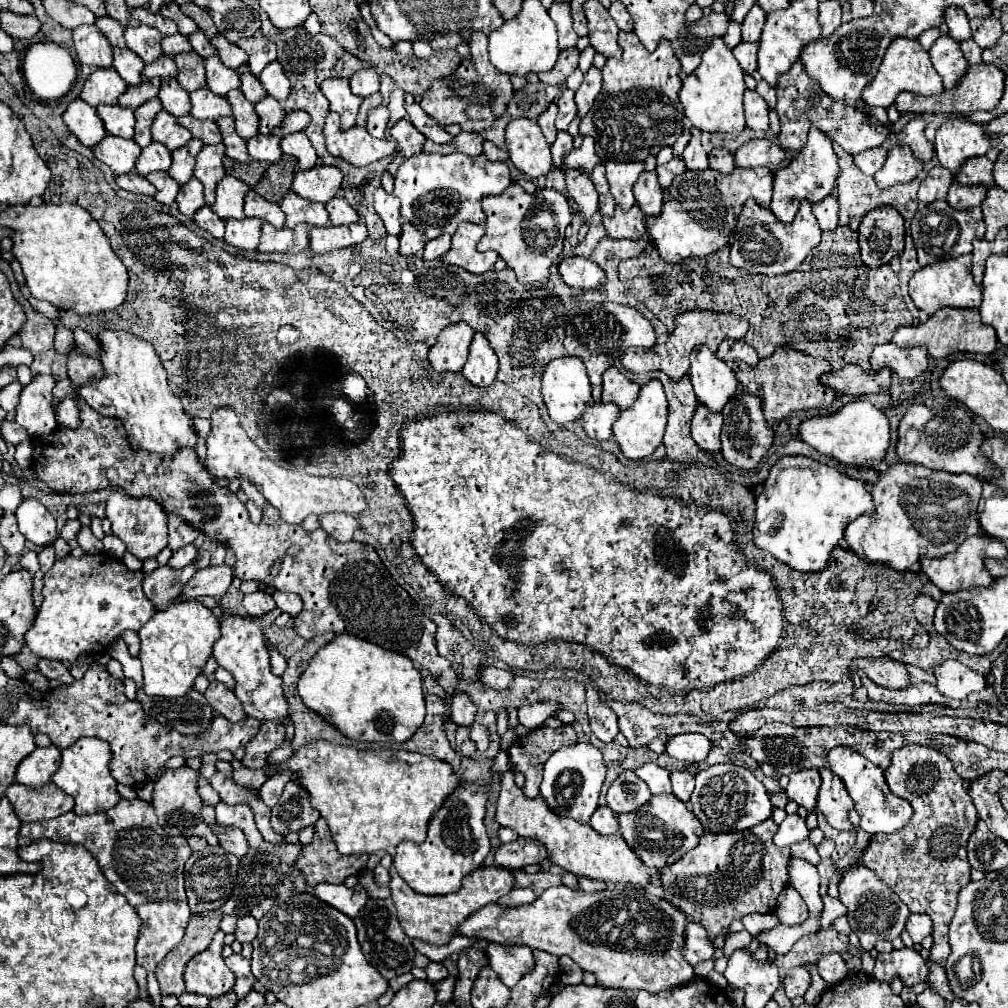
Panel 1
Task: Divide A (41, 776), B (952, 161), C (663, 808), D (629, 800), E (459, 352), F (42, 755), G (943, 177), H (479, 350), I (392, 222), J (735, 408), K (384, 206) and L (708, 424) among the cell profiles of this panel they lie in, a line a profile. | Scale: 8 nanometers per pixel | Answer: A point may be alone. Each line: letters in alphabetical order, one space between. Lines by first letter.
A F
B
C
D
E
G
H
I K
J
L

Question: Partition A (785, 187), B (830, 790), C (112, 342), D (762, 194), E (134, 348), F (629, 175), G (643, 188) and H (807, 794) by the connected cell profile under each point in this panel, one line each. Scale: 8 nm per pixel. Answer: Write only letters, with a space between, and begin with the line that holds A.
A
B
C E
D
F
G
H

